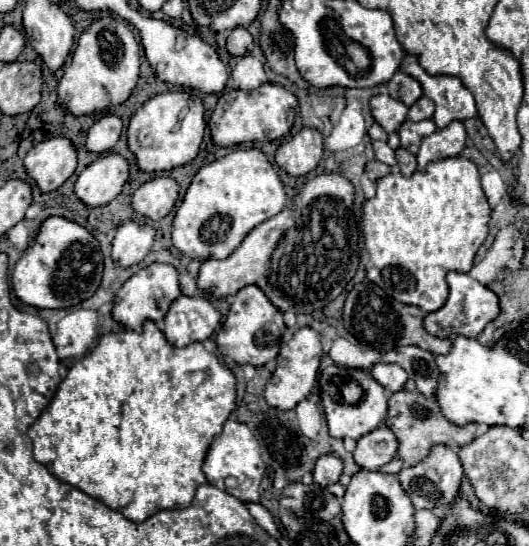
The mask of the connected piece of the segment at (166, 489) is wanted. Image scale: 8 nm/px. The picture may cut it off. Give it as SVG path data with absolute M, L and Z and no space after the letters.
M145 321L141 333L137 333L133 329L121 329L121 331L111 331L111 333L101 335L101 339L93 347L93 351L89 351L87 355L83 355L81 359L77 359L71 365L67 377L59 383L53 399L43 409L39 419L29 427L27 435L35 443L33 445L35 461L45 465L57 479L81 489L83 493L87 493L93 499L99 499L101 503L105 503L107 507L123 513L131 521L143 521L151 513L155 513L159 509L187 507L193 501L195 489L199 485L207 483L207 479L205 479L205 475L201 471L201 465L203 465L209 441L215 435L221 433L221 429L223 429L223 425L229 419L233 409L235 409L235 375L231 373L231 369L227 369L223 363L219 363L219 359L213 353L205 351L203 343L191 343L191 345L187 345L183 349L177 349L175 345L171 345L165 339L165 335L159 331L155 321Z

